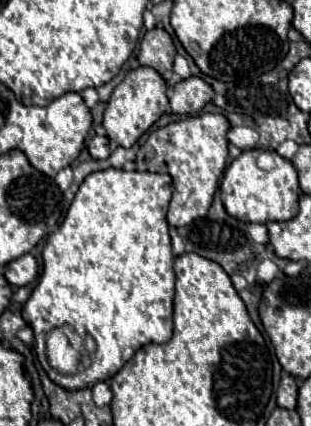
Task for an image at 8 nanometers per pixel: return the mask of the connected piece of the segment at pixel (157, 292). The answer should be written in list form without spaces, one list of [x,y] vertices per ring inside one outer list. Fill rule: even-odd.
[[[106,168],[106,170],[98,170],[98,172],[92,172],[84,178],[84,182],[80,184],[68,212],[66,212],[66,218],[64,222],[58,226],[56,232],[52,232],[46,240],[46,246],[42,250],[42,258],[44,258],[44,268],[42,268],[42,276],[38,280],[38,286],[34,288],[32,296],[28,298],[24,310],[22,310],[22,318],[32,326],[34,330],[34,346],[36,346],[36,354],[38,354],[38,360],[42,364],[42,368],[48,372],[50,380],[54,380],[56,384],[68,388],[68,390],[80,390],[80,388],[90,388],[94,386],[96,382],[100,380],[108,380],[112,378],[132,356],[134,352],[144,346],[144,344],[164,344],[172,338],[172,300],[174,300],[174,282],[176,282],[176,274],[174,274],[174,254],[172,254],[172,246],[168,242],[168,222],[166,222],[166,212],[168,212],[168,204],[170,204],[170,198],[172,198],[172,176],[170,174],[156,174],[156,172],[126,172],[126,170],[118,170],[118,168]],[[54,324],[70,324],[74,326],[74,330],[80,334],[80,336],[86,336],[90,334],[94,340],[96,340],[96,352],[94,352],[94,360],[92,364],[84,370],[84,372],[76,372],[76,374],[60,374],[56,372],[50,364],[48,364],[48,358],[46,358],[46,334],[54,328]]]

